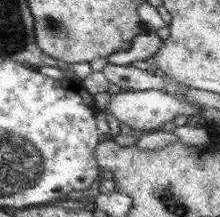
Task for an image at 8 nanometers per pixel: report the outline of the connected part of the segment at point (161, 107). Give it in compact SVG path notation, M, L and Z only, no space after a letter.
M161 90L120 91L111 95L106 107L119 122L130 125L139 134L159 130L163 123L181 114L197 115L202 108L196 109L193 103L179 101Z

